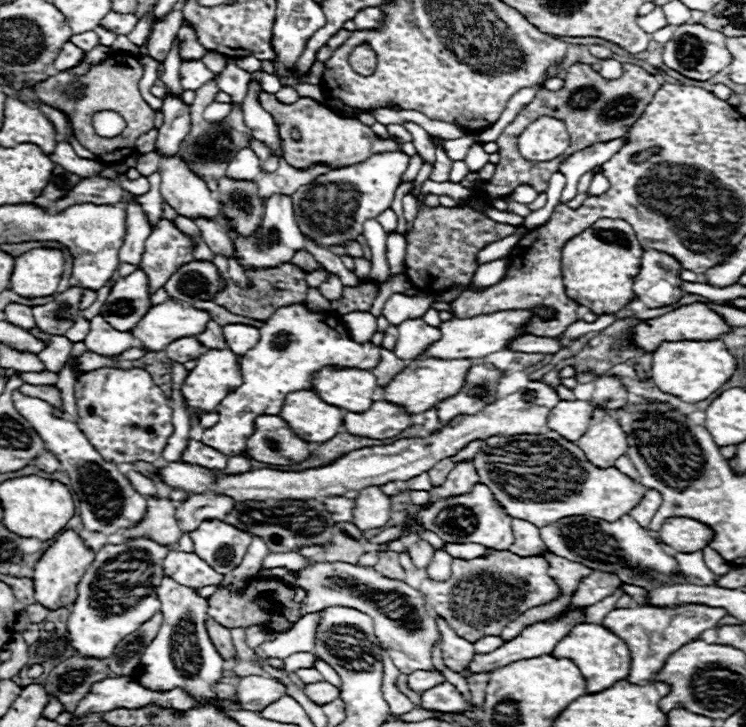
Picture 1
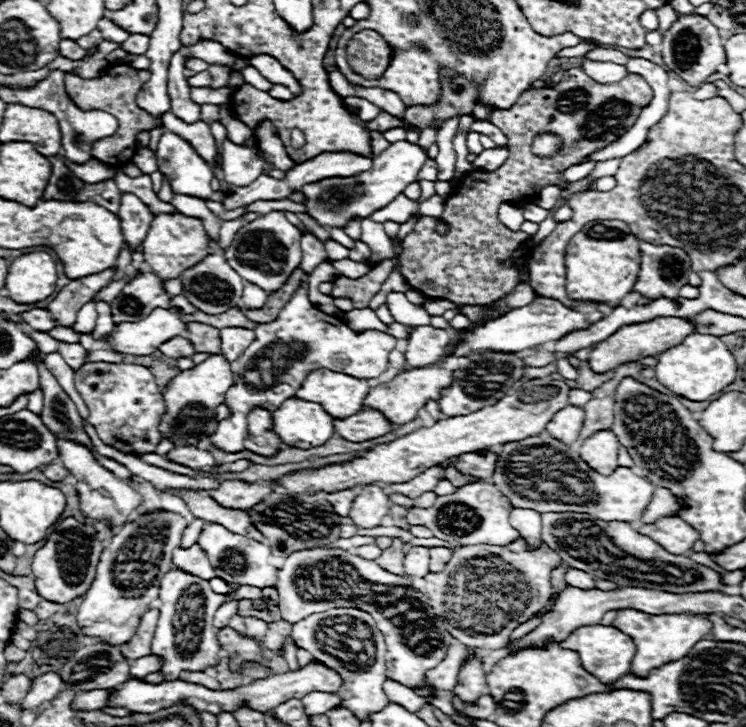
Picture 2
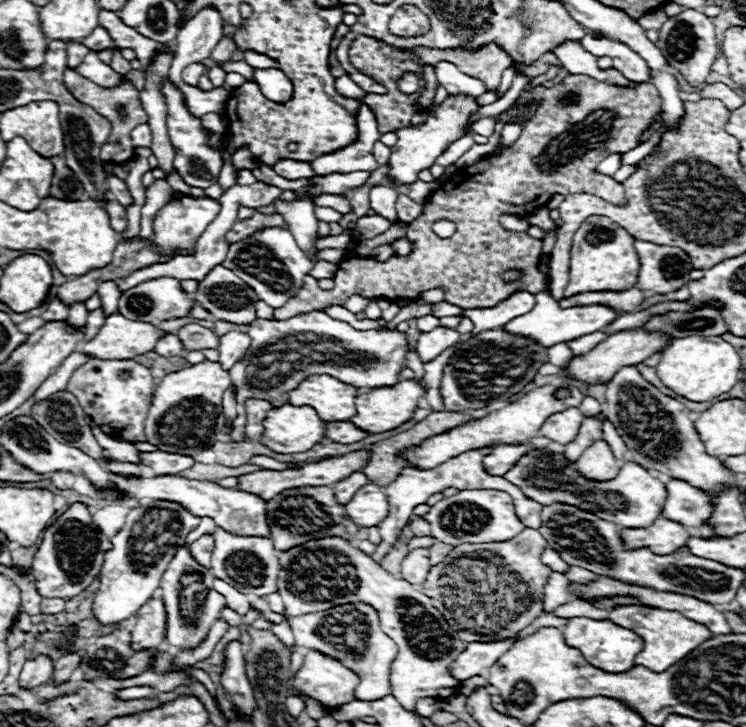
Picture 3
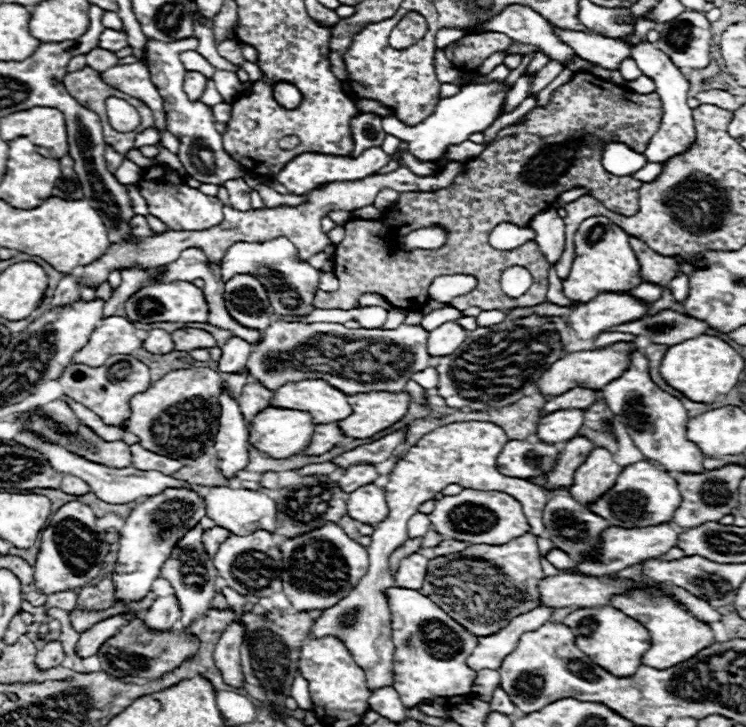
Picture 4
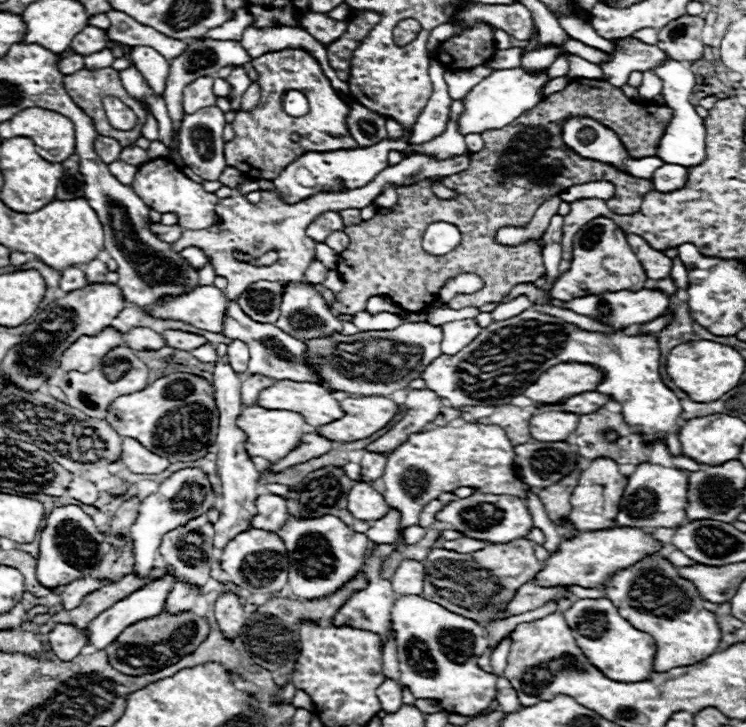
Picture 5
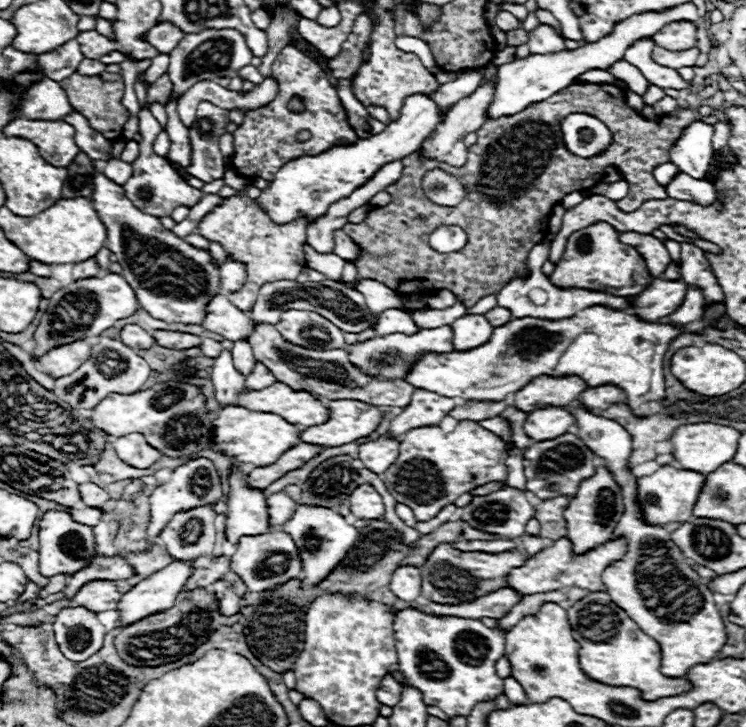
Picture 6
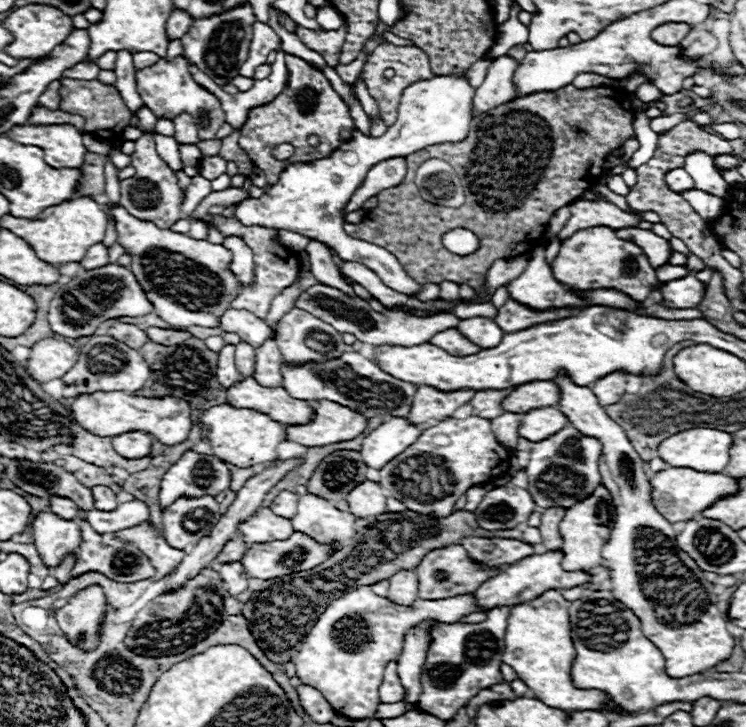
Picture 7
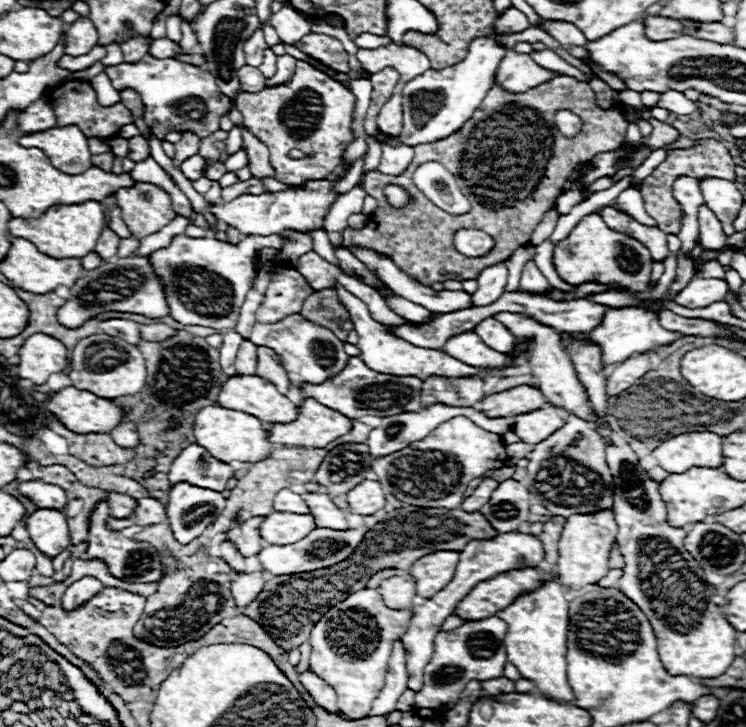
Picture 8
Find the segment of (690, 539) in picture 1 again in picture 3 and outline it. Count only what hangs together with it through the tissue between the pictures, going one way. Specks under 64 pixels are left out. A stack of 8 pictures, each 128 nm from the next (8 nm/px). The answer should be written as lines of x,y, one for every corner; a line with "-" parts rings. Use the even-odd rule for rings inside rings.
660,518
648,528
622,528
620,538
626,550
648,548
654,554
666,556
682,548
690,534
682,524

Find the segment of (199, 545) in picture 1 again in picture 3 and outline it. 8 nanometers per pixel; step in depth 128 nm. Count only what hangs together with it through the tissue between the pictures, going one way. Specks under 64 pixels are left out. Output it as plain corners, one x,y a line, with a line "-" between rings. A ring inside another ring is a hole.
216,528
214,532
216,546
212,550
212,574
230,586
234,586
238,592
248,596
268,596
276,592
276,580
280,572
278,564
278,552
274,548
272,538
264,536
236,536
222,528

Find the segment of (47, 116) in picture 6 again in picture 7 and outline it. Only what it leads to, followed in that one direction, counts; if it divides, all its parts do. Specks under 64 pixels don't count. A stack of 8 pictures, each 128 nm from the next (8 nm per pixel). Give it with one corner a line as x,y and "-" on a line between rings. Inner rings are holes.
58,80
52,81
43,92
42,96
40,96
38,104
46,106
46,108
50,108
50,110
56,110
58,104
60,104
59,89
60,82

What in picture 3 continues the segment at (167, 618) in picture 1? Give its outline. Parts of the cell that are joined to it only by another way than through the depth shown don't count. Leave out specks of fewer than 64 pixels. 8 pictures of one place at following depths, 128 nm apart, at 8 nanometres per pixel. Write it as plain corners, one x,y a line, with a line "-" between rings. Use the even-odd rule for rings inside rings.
180,546
176,550
176,556
172,558
172,562
168,564
168,568
162,576
162,584
160,584
164,590
162,598
164,598
166,612
168,612
168,636
166,636
166,640
172,646
180,646
180,648
196,646
206,638
210,626
218,618
220,610
226,606
224,596
218,594
212,588
212,584
214,584
214,576
210,574
210,570
200,566
192,558
188,546

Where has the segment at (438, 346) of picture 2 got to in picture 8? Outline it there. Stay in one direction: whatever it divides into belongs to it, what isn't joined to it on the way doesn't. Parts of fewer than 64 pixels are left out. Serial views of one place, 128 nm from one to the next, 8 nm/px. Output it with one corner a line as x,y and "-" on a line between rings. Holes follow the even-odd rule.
488,318
484,322
480,322
474,330
490,348
496,348
498,352
514,352
516,350
516,338
514,334
504,326
500,324
498,320
494,318

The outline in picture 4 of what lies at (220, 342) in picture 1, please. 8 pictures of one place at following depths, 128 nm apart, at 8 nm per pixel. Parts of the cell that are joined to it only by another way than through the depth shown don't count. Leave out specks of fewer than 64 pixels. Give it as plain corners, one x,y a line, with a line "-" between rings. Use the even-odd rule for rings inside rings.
182,328
172,332
172,340
174,340
174,348
180,350
194,350
194,348
212,348
216,346
216,340
204,332
204,330
196,330
196,328

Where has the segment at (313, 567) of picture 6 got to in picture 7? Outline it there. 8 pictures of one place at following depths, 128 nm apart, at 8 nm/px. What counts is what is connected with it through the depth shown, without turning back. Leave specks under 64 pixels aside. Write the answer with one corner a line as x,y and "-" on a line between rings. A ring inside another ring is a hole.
306,494
300,496
298,514
292,518
292,526
296,528
296,532
308,532
320,542
332,538
338,542
348,542
356,534
354,520
354,514
334,508
320,496

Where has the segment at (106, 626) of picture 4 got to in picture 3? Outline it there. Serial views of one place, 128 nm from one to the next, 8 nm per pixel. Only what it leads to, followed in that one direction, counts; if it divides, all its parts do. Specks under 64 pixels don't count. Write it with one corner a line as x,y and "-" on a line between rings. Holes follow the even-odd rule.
64,654
56,664
54,664
54,680
64,682
70,678
70,674
80,666
82,654

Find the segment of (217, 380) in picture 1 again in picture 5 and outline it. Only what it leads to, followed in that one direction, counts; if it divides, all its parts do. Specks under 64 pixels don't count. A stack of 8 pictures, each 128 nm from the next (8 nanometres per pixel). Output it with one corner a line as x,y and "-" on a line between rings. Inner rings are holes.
174,372
168,374
152,384
148,384
144,390
136,392
136,394
126,394
120,396
116,400
112,400
112,404
108,406
106,418
104,418
122,438
134,438
140,440
140,444
144,444
148,450
168,458
170,462
188,462
188,460
196,460
198,456
204,456
208,450
208,446
214,444
216,434
218,434
218,408
214,404
214,386
208,384
204,378
200,376
192,376
192,374
182,374
182,372

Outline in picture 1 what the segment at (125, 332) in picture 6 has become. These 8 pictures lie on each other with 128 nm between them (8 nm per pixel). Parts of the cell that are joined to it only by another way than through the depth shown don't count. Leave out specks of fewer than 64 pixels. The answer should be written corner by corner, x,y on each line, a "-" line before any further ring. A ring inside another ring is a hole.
184,336
184,338
174,340
172,344
168,344
168,346
164,348
164,352
168,354
170,360
184,364
184,362
188,362
188,360
192,360
192,358
202,356
202,354
206,352
206,348
204,348
194,336

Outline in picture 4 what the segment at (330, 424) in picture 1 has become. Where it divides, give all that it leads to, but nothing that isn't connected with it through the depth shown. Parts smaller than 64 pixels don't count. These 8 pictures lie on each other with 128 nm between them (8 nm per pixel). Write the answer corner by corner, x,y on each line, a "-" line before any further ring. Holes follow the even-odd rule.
264,408
248,422
250,444
272,458
290,458
302,452
312,438
312,416
302,410

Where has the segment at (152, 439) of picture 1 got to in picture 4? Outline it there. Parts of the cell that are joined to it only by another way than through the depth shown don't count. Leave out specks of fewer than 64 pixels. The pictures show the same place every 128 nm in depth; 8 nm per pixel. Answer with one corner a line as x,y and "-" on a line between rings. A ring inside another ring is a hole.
112,356
110,362
128,362
128,376
124,380
108,380
108,370
110,366
100,366
100,368
88,368
84,364
70,364
64,374
58,378
62,392
66,396
70,396
72,400
80,402
82,406
86,406
88,410
92,410
94,414
98,414
106,424
110,426
120,426
126,418
128,418
128,400
134,394
144,392
152,382
150,382
150,370
146,364
142,364
140,360
136,360
134,356

